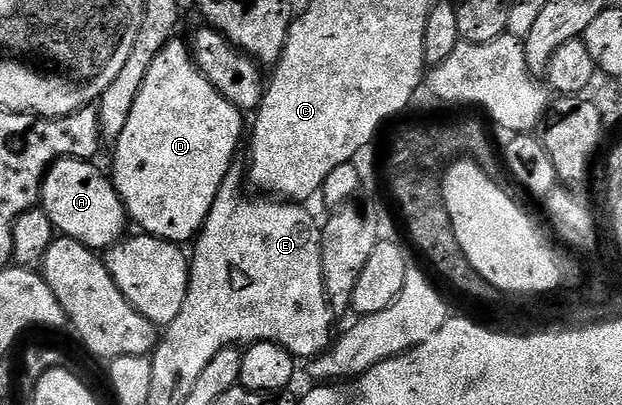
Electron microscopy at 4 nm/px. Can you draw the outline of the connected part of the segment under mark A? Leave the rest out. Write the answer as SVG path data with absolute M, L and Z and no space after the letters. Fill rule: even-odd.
M60 158L49 170L42 182L42 197L40 209L52 220L55 231L63 238L71 238L80 244L84 244L95 252L105 252L119 241L127 233L128 215L122 197L118 195L118 189L109 177L100 174L95 163L80 158Z

